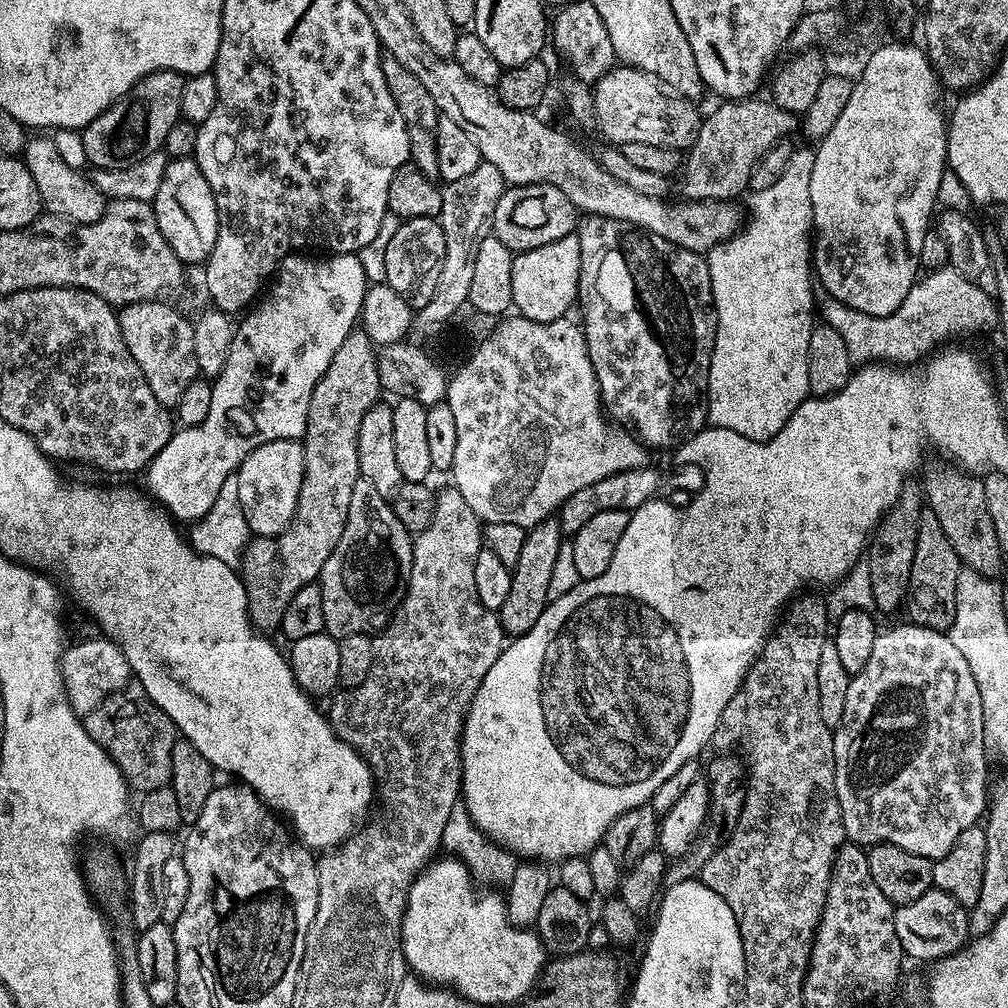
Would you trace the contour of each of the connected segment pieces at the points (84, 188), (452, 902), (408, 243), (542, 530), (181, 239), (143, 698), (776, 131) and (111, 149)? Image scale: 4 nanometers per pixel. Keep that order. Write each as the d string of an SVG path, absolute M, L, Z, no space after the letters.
M44 134L33 136L36 137L33 140L31 137L24 145L22 159L26 170L30 170L30 178L34 178L34 186L38 186L43 211L53 216L61 216L72 224L98 222L106 207L106 198L98 190L98 186L94 186L81 169L71 168L66 166L66 162L62 162L51 138Z
M437 858L433 860L432 863L416 877L416 881L410 886L408 901L404 907L402 926L400 927L400 949L404 952L405 965L410 969L413 977L419 978L421 981L427 982L432 986L443 986L445 989L454 989L457 995L471 1000L479 1006L485 1006L485 1004L515 1005L517 1000L525 999L525 997L537 987L538 981L541 979L546 967L546 959L544 960L544 956L546 957L546 949L544 943L540 941L539 935L527 927L516 927L512 925L508 921L505 897L496 890L481 890L478 887L477 881L473 880L471 874L469 874L468 867L464 865L462 861L455 858Z
M410 218L394 230L394 238L386 246L386 282L414 310L419 310L434 298L438 274L446 258L446 238L439 219Z
M559 519L543 520L525 531L522 550L518 553L518 562L511 568L510 591L506 594L506 602L502 602L498 610L505 637L515 638L526 634L530 626L534 626L534 622L542 618L542 610L548 605L550 599L548 594L550 577L554 570L554 561L558 559L561 543Z
M192 156L169 159L166 174L162 174L162 186L158 186L158 194L151 206L158 218L162 238L170 242L170 250L174 250L186 266L203 265L210 250L214 250L214 238L218 238L218 210L210 182L206 182Z
M127 686L108 696L82 723L86 734L106 750L124 775L129 789L143 794L167 788L172 782L172 755L178 739L174 722L139 686Z
M760 99L724 100L701 119L698 138L687 149L679 177L679 195L683 199L735 201L736 195L748 188L750 174L762 154L778 141L791 137L795 128L797 131L798 120L793 113L782 110L771 99Z
M152 72L142 78L122 98L118 98L94 122L79 133L86 158L92 168L129 168L150 154L161 151L170 126L181 119L182 86L185 77L178 72Z

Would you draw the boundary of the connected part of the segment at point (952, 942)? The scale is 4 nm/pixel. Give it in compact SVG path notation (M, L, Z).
M928 888L922 898L914 898L914 902L901 904L896 909L894 918L894 930L898 930L898 942L902 942L902 950L905 957L911 960L936 960L943 961L944 957L952 956L953 953L960 951L969 943L970 933L968 930L969 909L963 908L950 894L946 894L937 888Z

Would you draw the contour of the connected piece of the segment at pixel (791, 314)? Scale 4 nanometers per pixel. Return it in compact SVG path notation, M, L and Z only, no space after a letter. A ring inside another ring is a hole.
M797 147L786 162L786 170L766 190L749 195L748 221L728 239L715 244L706 254L712 301L716 307L716 341L710 358L706 420L713 428L734 430L742 438L769 440L786 426L790 414L807 400L808 351L814 327L814 265L810 237L813 235L810 206L810 174L814 170L814 151Z

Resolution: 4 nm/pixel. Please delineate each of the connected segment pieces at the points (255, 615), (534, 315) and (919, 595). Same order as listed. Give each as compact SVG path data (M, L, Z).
M353 330L350 334L346 334L346 342L342 342L342 346L338 346L338 350L334 353L334 358L330 358L330 366L326 366L326 374L322 374L310 398L308 421L302 437L304 481L294 518L280 536L258 536L249 539L248 547L244 549L238 571L243 579L248 599L248 619L252 621L253 628L261 633L272 634L272 631L275 633L286 614L286 606L290 606L290 598L294 598L294 594L298 594L302 586L319 581L322 566L326 566L326 558L330 558L334 546L338 546L338 538L342 538L342 530L346 530L350 494L354 494L354 482L360 479L356 441L358 426L362 426L366 410L377 404L382 396L377 355L377 345L372 343L372 339L363 330Z
M573 234L566 238L558 238L558 242L546 242L546 246L538 246L534 250L517 252L513 255L514 271L510 274L510 287L514 290L512 295L512 308L519 315L534 322L554 322L563 320L573 311L580 291L580 237Z
M931 510L921 511L918 546L914 550L914 566L910 566L910 582L906 597L907 619L930 630L948 632L954 622L958 574L962 565L954 546L946 538L942 526Z

